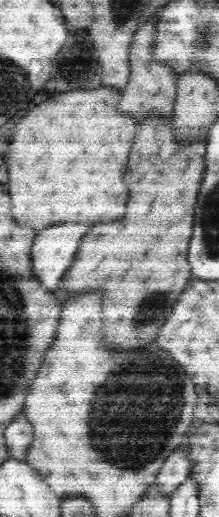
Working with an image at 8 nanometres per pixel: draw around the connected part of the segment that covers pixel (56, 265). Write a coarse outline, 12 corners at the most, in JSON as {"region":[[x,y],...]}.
{"region":[[67,223],[37,231],[31,259],[47,289],[75,261],[89,225]]}

